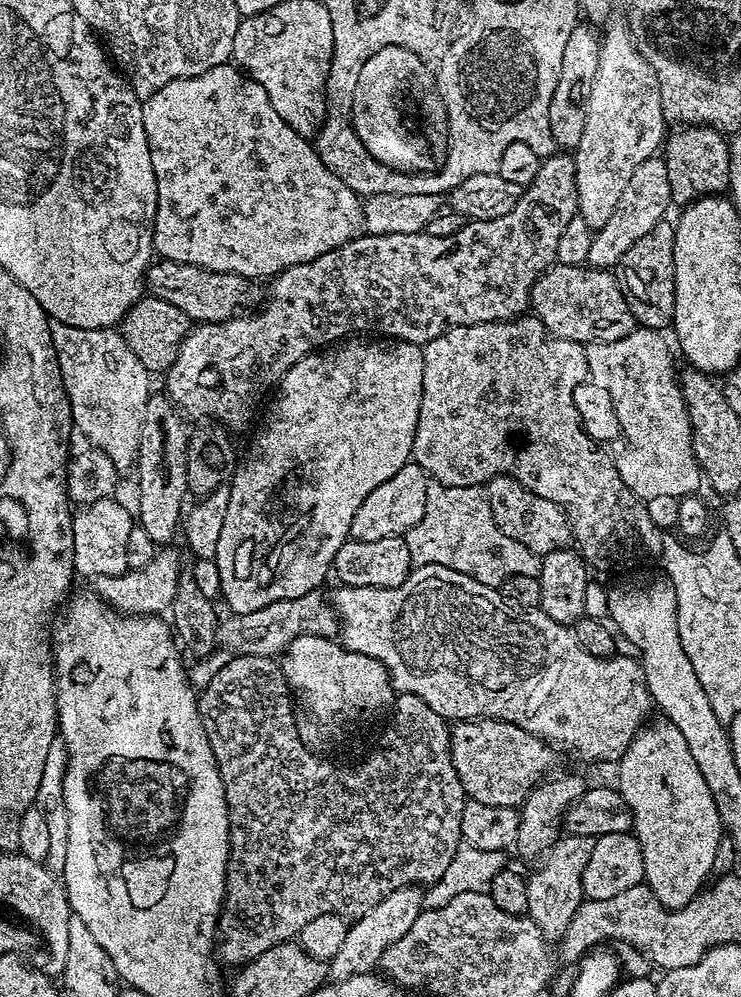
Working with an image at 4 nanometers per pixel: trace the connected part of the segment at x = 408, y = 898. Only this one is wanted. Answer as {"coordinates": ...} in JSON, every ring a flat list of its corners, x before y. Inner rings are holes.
{"coordinates":[[408,885,392,891,382,902,363,911,356,922,348,927,348,932,338,953,327,963,329,975,342,976,345,974,370,974,380,963,384,953,398,938,402,938,424,910,422,905,423,889,417,885]]}

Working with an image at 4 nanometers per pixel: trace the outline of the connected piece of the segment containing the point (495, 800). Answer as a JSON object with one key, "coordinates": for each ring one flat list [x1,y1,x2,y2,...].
{"coordinates":[[487,718,457,720,450,729,452,765,468,800,477,800,486,806,516,808,523,804,529,792,545,779,546,774,553,771,557,749,540,736,510,722]]}

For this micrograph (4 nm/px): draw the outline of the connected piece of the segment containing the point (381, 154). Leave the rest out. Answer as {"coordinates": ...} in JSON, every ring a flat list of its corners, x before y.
{"coordinates":[[387,45,382,49,378,49,377,52,370,54,362,61,357,72,356,81,350,88,352,90,352,112,350,111,350,119,352,121,352,128,356,132,356,137,360,139,361,149,369,157,396,169,397,172,435,172,444,165,448,157,448,115,446,114,446,106,440,93,440,86,436,83,436,72,433,69,428,69,428,64,424,60,427,59,419,52,412,52,410,49,398,45]]}

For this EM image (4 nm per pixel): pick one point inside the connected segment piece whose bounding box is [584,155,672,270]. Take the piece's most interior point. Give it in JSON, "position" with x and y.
{"position":[646,197]}

